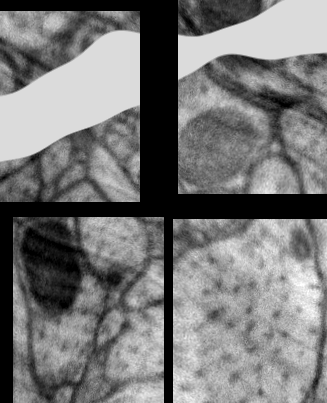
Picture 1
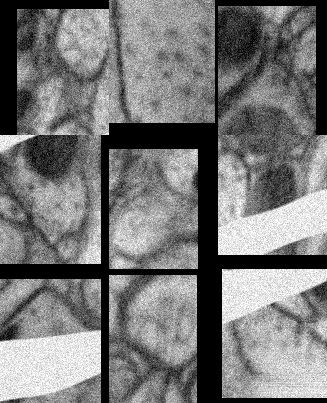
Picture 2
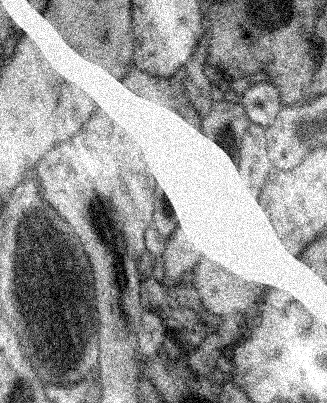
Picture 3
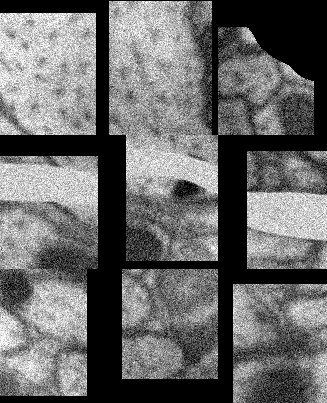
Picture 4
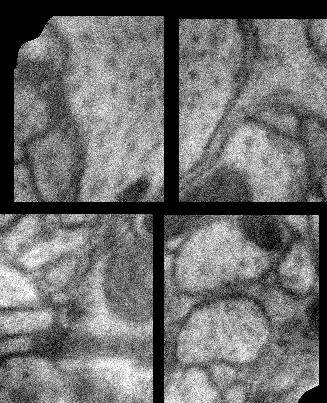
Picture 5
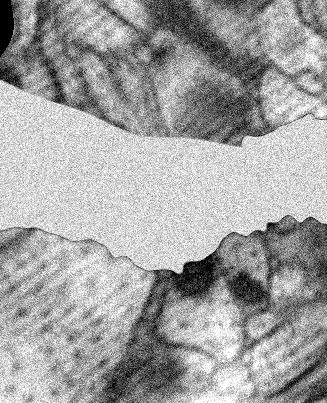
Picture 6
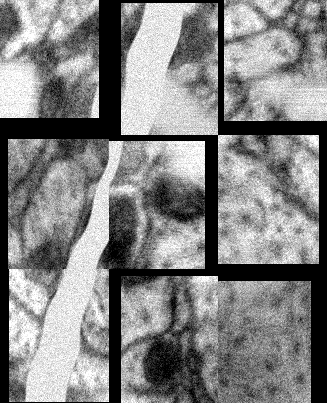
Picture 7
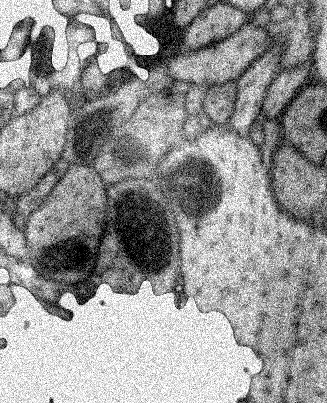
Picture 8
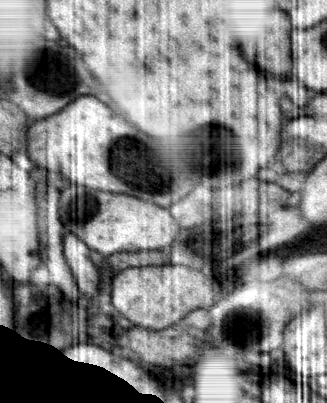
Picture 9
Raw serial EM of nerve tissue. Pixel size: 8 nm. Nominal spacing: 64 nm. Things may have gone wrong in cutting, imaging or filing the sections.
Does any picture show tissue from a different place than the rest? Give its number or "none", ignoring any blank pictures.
3

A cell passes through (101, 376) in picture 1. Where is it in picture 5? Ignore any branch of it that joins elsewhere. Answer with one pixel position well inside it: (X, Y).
(322, 143)

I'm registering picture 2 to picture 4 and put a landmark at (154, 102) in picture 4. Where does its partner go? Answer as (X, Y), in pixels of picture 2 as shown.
(209, 7)

